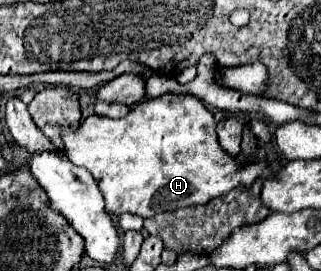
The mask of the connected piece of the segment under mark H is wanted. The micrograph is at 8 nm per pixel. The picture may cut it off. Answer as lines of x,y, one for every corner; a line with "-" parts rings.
165,94
153,100
145,100
131,108
131,112
121,120
111,120
103,116
89,116
79,130
65,130
63,132
63,144
67,158
87,168
95,182
99,184
99,190
105,198
105,208
109,214
119,216
123,212
137,214
143,218
177,210
183,206
195,206
195,204
207,204
213,198
227,194
229,190
243,186
251,188
251,184
261,178
273,178
273,170
267,162
237,162
231,154
223,152
219,146
219,138
215,132
215,118
205,108
205,104
195,96
179,96
179,94

